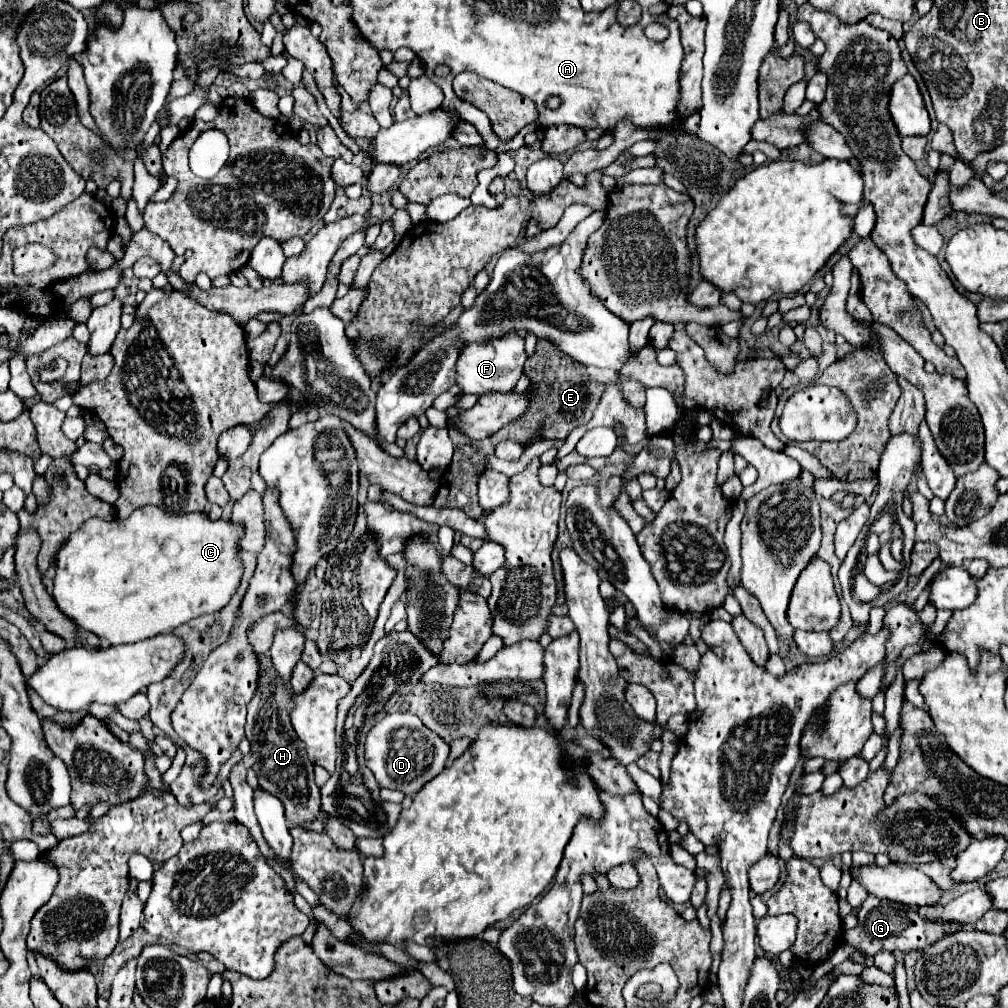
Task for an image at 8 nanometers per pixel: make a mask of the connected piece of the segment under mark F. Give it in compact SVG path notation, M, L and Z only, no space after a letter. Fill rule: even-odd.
M516 331L494 336L486 342L464 344L456 360L456 386L460 386L464 394L474 394L478 398L488 392L510 392L522 376L522 366L528 358L524 344L524 338Z

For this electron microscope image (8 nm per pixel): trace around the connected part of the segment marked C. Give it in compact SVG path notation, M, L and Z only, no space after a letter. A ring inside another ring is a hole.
M144 506L138 508L136 512L132 512L132 516L128 516L126 520L88 520L82 524L80 530L76 530L68 544L60 550L58 554L58 568L56 568L56 578L54 578L54 590L52 590L52 598L58 606L58 610L68 616L70 620L74 620L82 630L92 632L104 640L108 640L110 644L118 646L118 644L132 644L132 642L140 642L158 634L168 634L174 628L178 628L180 624L186 624L192 618L198 618L202 614L210 614L210 612L218 612L220 608L224 608L228 604L228 600L232 598L232 592L236 592L240 578L242 578L242 562L238 558L238 538L244 534L244 530L240 530L240 524L232 524L230 520L216 520L210 522L208 516L200 516L200 514L188 514L188 516L168 516L164 512L160 512L160 508L152 508L152 506Z

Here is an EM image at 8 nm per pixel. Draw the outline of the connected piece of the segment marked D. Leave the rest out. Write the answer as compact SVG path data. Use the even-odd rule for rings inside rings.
M394 712L386 714L380 722L376 722L364 742L366 748L366 766L372 770L376 782L390 790L400 790L404 794L418 792L426 782L438 776L448 760L450 746L440 740L432 730L424 728L418 716L410 712Z

